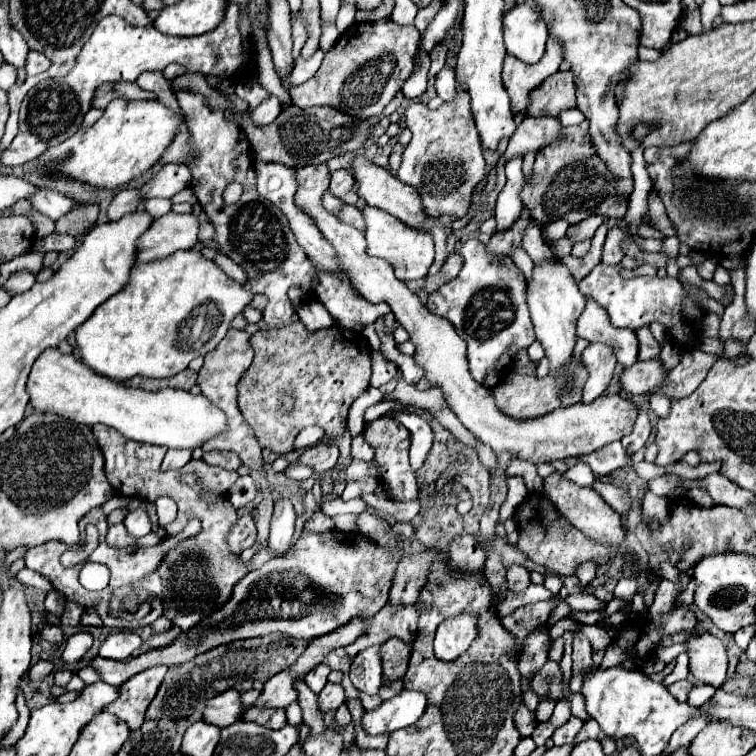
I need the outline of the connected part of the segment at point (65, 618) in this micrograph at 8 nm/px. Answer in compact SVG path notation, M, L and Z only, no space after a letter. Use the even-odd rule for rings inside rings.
M74 602L66 604L65 612L61 616L61 623L66 626L75 626L80 623L84 608Z

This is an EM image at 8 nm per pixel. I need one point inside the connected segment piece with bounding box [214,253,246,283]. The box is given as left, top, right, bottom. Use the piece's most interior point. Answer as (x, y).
(233, 270)

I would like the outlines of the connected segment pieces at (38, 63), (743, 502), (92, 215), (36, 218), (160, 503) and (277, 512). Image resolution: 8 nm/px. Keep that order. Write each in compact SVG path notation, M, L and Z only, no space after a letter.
M30 51L26 57L26 75L38 75L44 73L50 67L50 59L38 51Z
M720 473L708 475L704 479L706 483L706 491L710 493L710 497L718 503L718 505L728 505L728 507L736 507L736 509L744 509L746 505L754 503L754 493L744 491L742 487L730 483L728 477L722 477Z
M78 205L68 215L56 221L56 233L68 233L74 237L84 235L90 227L96 225L98 207L96 205Z
M32 209L30 213L30 221L32 221L35 236L46 237L54 233L54 221L50 221L50 217L42 217L42 213L38 213L36 209Z
M160 497L156 499L156 511L158 511L158 523L160 527L166 527L168 523L172 523L176 519L176 503L168 497Z
M278 499L274 503L274 515L270 523L270 541L268 541L270 551L274 551L278 557L284 555L292 543L294 523L296 523L296 513L292 503L288 499Z

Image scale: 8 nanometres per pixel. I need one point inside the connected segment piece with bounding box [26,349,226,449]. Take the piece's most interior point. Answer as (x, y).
(60, 384)

